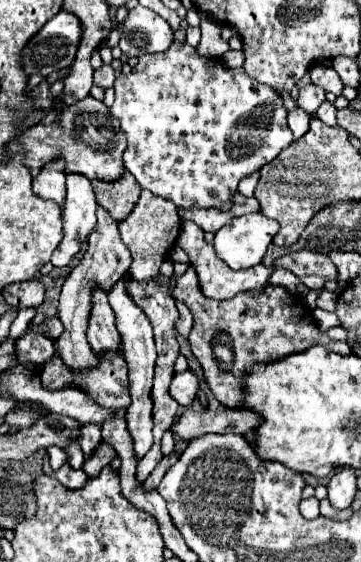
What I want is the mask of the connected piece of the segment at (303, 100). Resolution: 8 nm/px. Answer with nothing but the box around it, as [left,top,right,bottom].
[298,84,326,114]

